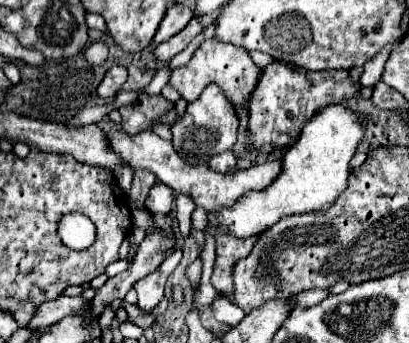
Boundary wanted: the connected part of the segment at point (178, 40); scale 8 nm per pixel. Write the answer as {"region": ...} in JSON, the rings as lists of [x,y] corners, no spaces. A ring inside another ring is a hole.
{"region":[[[193,16],[193,18],[191,18],[191,24],[187,24],[179,34],[171,36],[171,40],[165,40],[163,44],[159,44],[159,46],[155,48],[155,56],[157,56],[159,60],[171,60],[171,58],[173,58],[175,54],[179,54],[201,30],[203,30],[203,24],[199,22],[197,16]]]}

